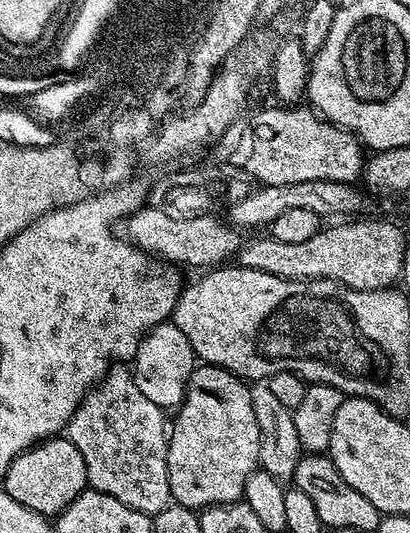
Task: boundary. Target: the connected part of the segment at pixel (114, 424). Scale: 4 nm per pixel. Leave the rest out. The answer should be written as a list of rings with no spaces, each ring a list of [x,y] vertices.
[[[116,364],[108,373],[84,395],[83,402],[74,412],[74,416],[66,427],[66,437],[82,452],[82,460],[86,460],[86,476],[88,485],[93,490],[106,496],[114,496],[114,500],[122,500],[130,508],[149,516],[162,512],[172,502],[170,492],[170,476],[168,475],[168,436],[170,422],[164,419],[165,411],[154,400],[149,400],[132,379],[131,369],[127,365]]]

